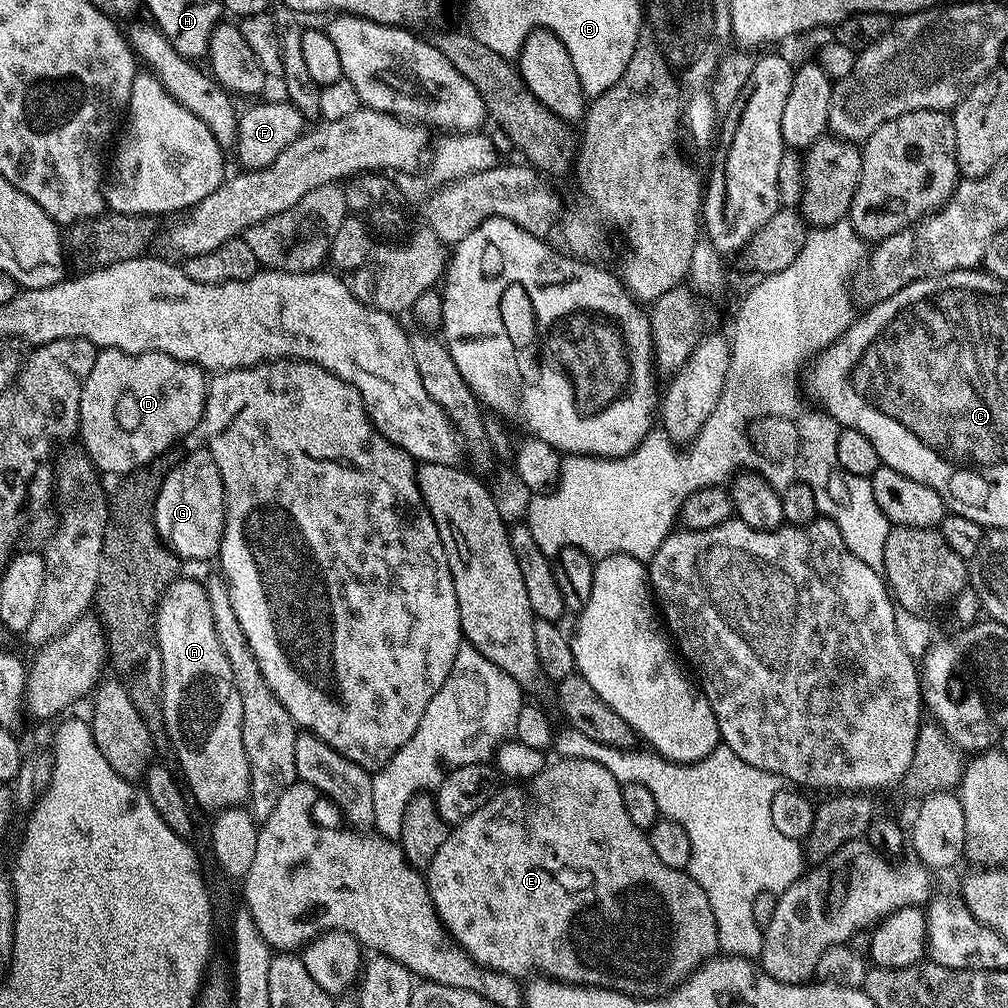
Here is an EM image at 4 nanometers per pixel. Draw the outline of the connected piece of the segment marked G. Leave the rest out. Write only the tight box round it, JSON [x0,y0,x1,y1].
[156,446,226,561]

